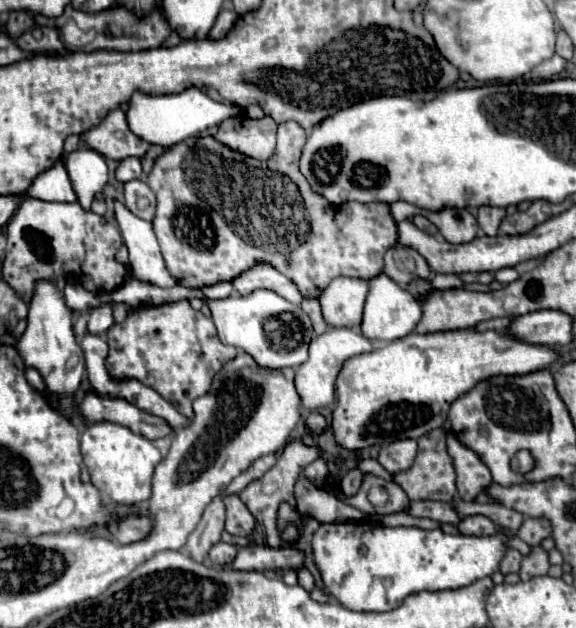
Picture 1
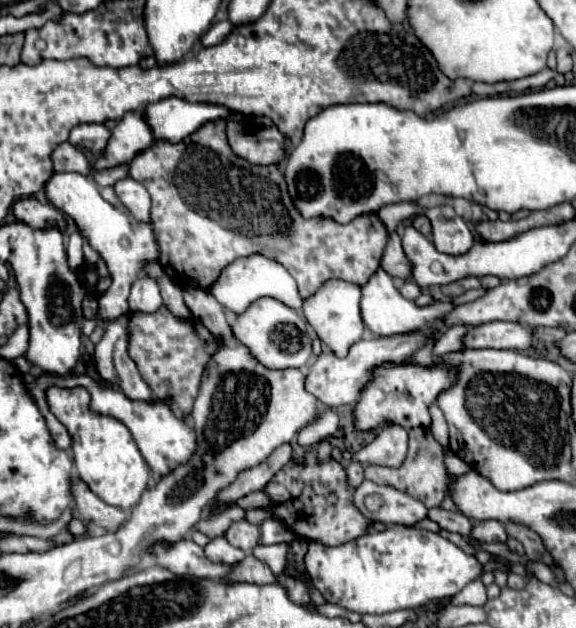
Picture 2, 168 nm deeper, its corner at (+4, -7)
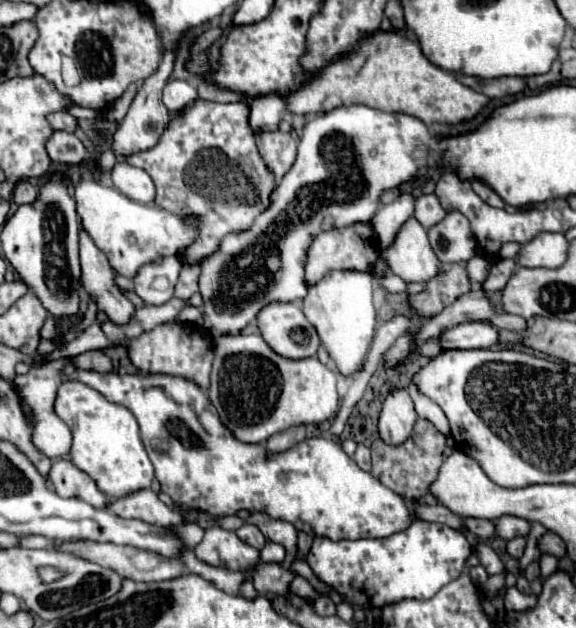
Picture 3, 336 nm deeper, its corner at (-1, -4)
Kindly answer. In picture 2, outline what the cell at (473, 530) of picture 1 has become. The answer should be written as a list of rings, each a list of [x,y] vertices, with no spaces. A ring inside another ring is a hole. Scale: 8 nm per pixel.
[[[476,521],[470,537],[474,537],[480,543],[494,543],[494,541],[504,543],[508,535],[500,521]]]

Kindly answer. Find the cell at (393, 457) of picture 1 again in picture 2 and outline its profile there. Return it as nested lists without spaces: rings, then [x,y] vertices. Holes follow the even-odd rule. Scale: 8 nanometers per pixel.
[[[386,425],[376,439],[356,453],[356,461],[362,465],[400,467],[408,451],[408,433],[400,425]]]

